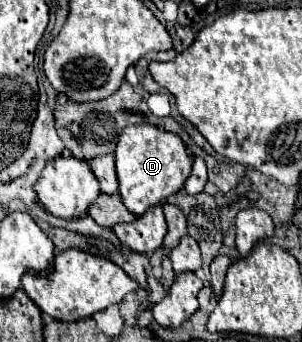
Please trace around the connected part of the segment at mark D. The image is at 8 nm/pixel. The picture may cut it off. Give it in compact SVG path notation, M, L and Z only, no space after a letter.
M151 124L127 126L119 136L115 150L115 168L119 178L119 194L123 204L135 214L141 216L147 208L165 204L165 200L179 192L185 180L191 176L191 156L185 152L185 146L179 136L159 130Z

